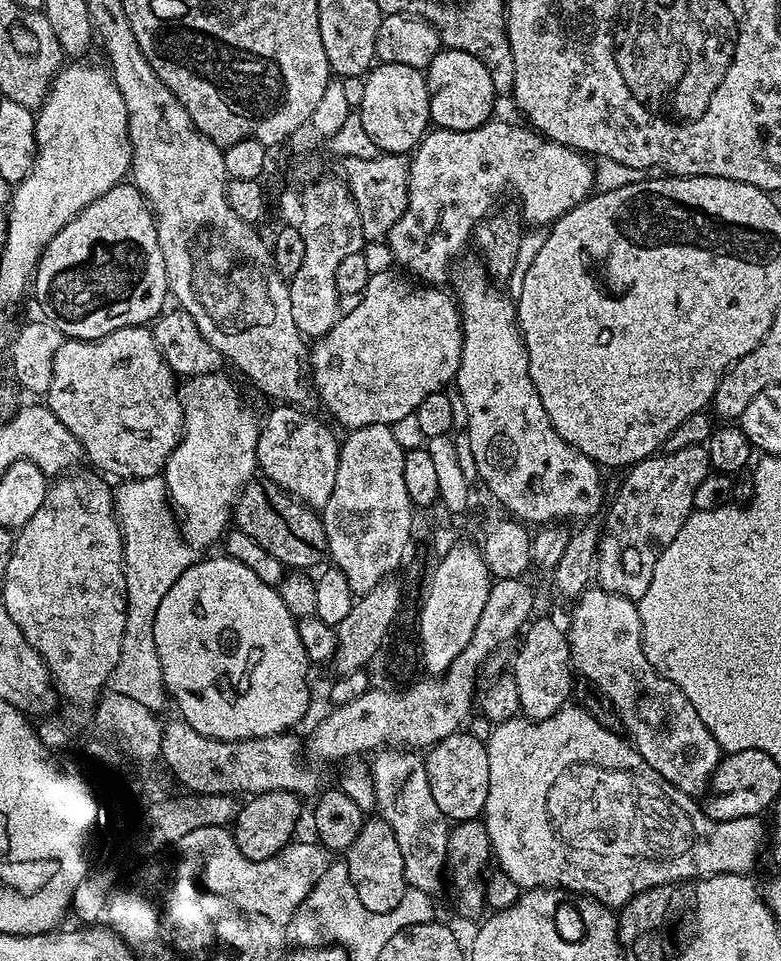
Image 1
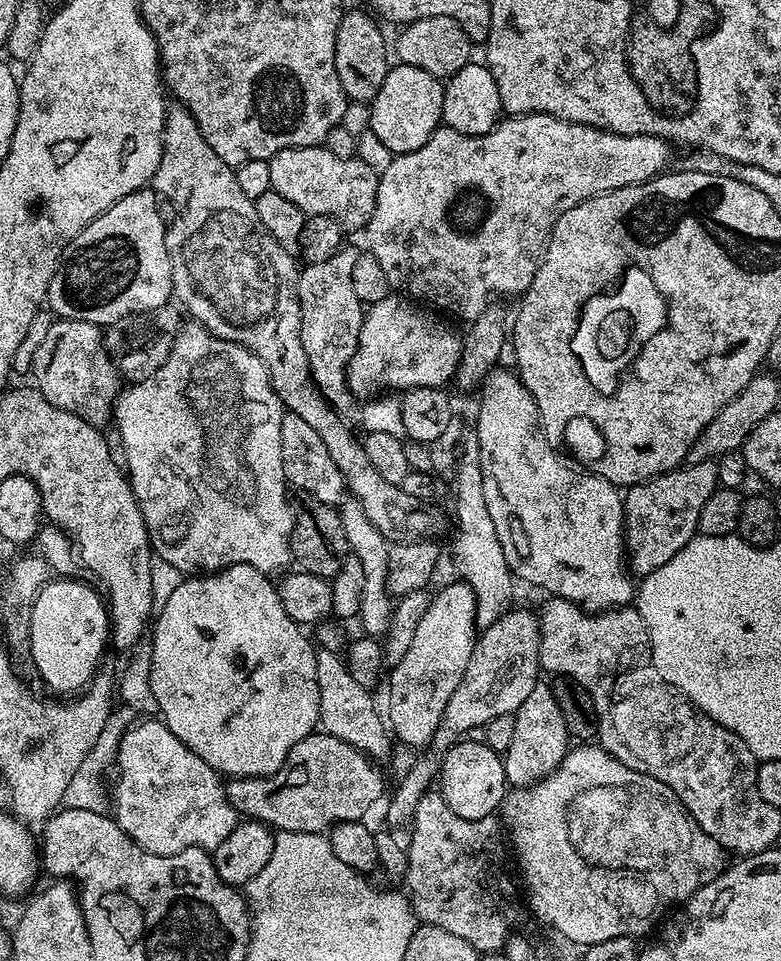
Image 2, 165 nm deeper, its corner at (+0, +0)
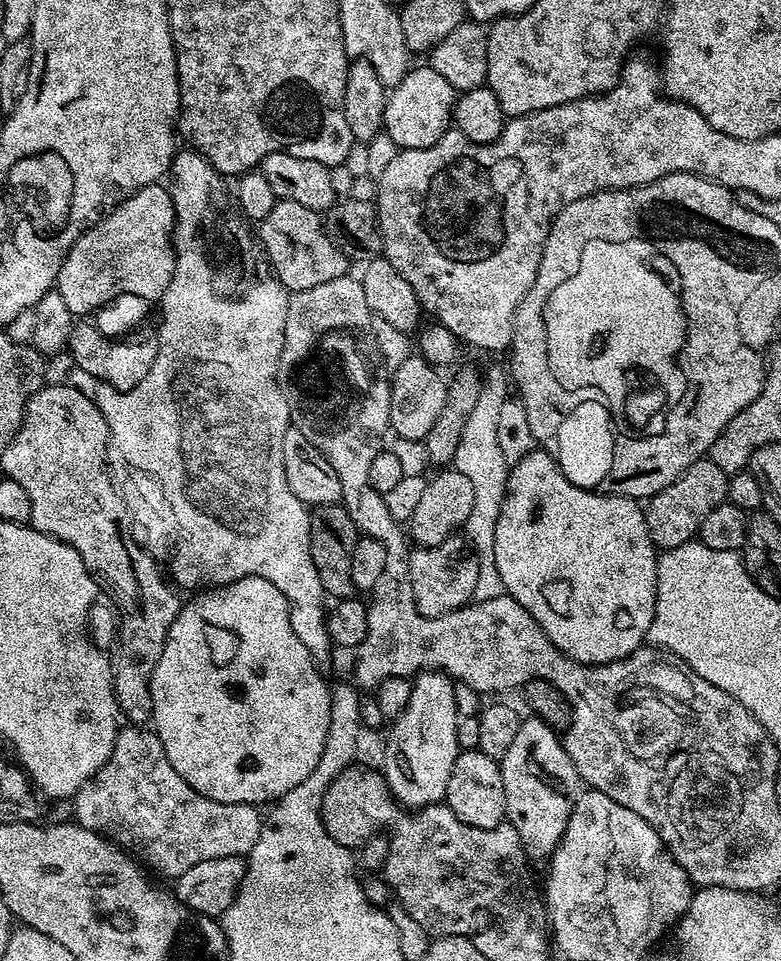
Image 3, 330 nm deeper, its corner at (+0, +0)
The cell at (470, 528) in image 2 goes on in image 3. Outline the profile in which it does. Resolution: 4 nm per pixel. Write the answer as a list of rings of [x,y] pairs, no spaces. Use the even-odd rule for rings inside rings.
[[[492,364],[483,371],[477,405],[466,422],[462,436],[455,451],[453,469],[469,478],[473,483],[474,505],[470,517],[464,524],[463,531],[469,545],[477,555],[479,562],[478,583],[475,586],[475,601],[489,601],[505,595],[505,586],[494,566],[494,529],[497,526],[498,514],[501,513],[505,490],[508,485],[508,462],[504,459],[498,441],[499,413],[502,404],[510,396],[510,372],[504,365]]]

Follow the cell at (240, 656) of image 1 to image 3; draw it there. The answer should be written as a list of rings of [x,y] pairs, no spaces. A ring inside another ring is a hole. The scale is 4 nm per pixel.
[[[247,576],[238,582],[222,584],[193,596],[196,597],[189,604],[187,601],[174,618],[174,626],[170,626],[170,634],[166,638],[166,646],[162,646],[162,658],[158,658],[158,666],[154,666],[150,682],[151,727],[166,750],[166,758],[170,758],[170,766],[174,766],[174,770],[178,770],[178,774],[182,774],[182,778],[186,778],[186,782],[190,782],[190,786],[198,790],[198,794],[214,798],[216,802],[223,804],[264,806],[281,800],[283,796],[290,794],[290,790],[294,790],[294,786],[306,782],[306,777],[314,771],[314,766],[318,766],[318,758],[322,758],[322,750],[326,746],[326,730],[330,730],[330,684],[320,677],[321,669],[306,650],[306,646],[298,642],[298,634],[294,634],[290,626],[288,603],[286,598],[282,598],[282,590],[278,590],[278,586],[270,586],[266,578]],[[208,735],[216,736],[216,756],[212,756],[211,746],[204,744],[204,736]]]

